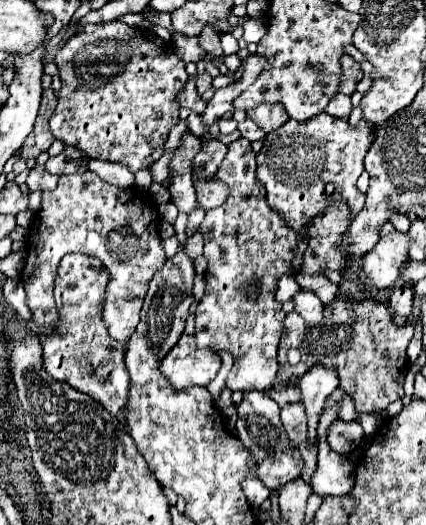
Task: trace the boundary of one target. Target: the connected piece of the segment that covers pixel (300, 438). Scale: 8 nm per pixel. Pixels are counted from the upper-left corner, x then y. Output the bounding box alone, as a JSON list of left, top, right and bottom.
[281,403,317,483]

